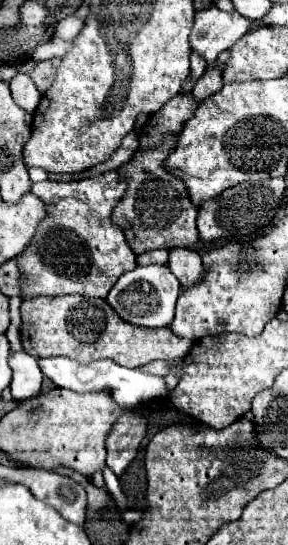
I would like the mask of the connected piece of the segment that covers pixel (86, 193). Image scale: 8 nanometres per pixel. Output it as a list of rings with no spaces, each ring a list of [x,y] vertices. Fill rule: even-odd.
[[[119,171],[101,173],[99,177],[73,181],[73,183],[57,183],[57,181],[43,181],[35,183],[31,193],[41,197],[47,205],[47,217],[39,223],[35,237],[27,245],[27,249],[21,253],[21,273],[23,273],[23,299],[31,297],[47,297],[47,295],[83,295],[83,297],[101,297],[105,299],[115,281],[137,267],[135,253],[129,249],[123,231],[119,227],[113,227],[111,223],[111,211],[119,203],[127,189],[125,179],[119,175]]]

